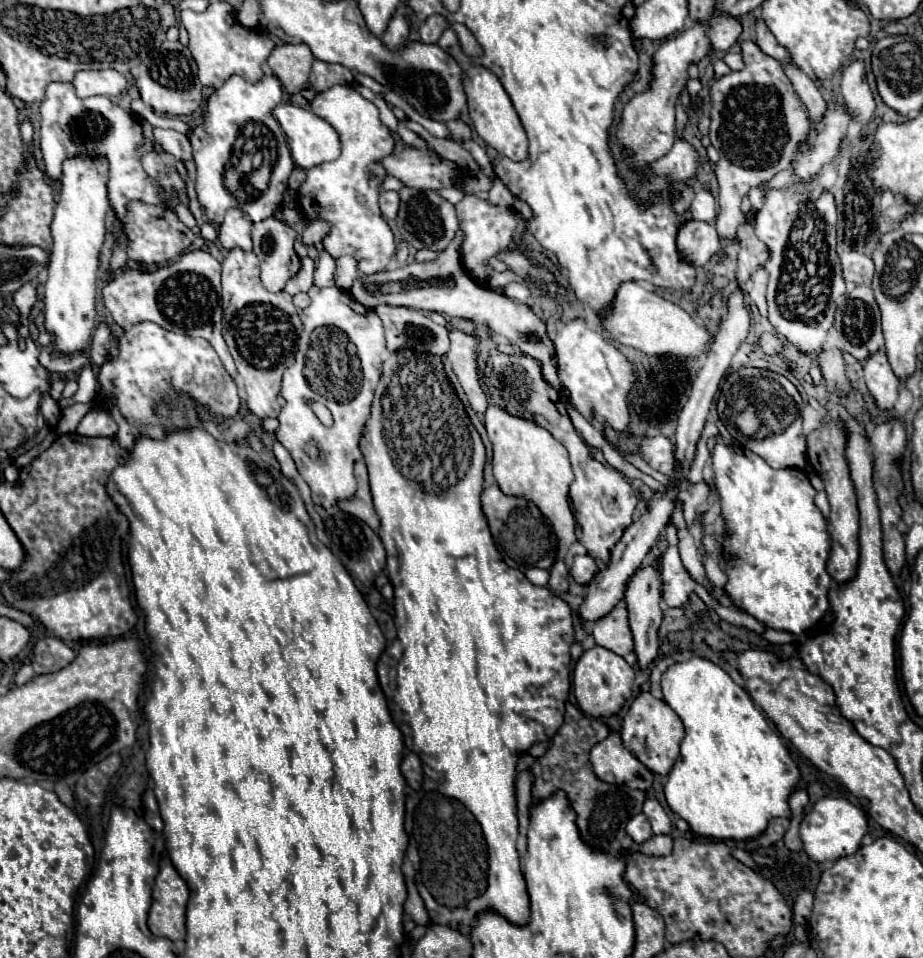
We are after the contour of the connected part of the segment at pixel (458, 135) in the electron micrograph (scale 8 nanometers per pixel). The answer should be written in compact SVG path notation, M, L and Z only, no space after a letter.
M457 118L457 120L451 120L451 124L447 124L447 128L449 128L451 138L453 138L455 142L465 142L465 140L471 140L471 138L473 138L469 124L465 124L465 122L459 120L459 118Z

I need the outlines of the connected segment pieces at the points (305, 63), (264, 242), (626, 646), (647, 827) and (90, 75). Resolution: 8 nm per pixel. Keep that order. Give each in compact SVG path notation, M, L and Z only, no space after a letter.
M279 44L273 48L271 56L267 58L269 70L281 80L287 92L299 92L301 86L307 82L313 52L307 44Z
M267 218L253 224L253 252L261 262L261 282L269 292L283 292L301 266L293 242L295 230L285 222Z
M615 606L607 616L591 624L591 632L595 642L619 656L627 656L633 652L633 636L627 624L627 610L623 606Z
M637 814L637 816L633 816L629 822L627 822L627 834L635 840L635 842L645 842L645 840L649 840L651 836L653 836L653 832L651 832L651 824L649 824L649 820L643 816L643 814Z
M79 70L73 78L79 98L87 96L117 96L127 88L127 80L117 70Z

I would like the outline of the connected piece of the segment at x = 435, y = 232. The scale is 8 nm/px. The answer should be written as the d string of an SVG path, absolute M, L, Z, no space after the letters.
M403 186L399 190L399 196L401 196L401 208L399 208L399 216L397 216L399 234L417 250L421 250L421 248L429 248L435 252L445 250L459 228L459 218L457 218L455 206L451 202L447 202L437 190L417 190L417 188Z

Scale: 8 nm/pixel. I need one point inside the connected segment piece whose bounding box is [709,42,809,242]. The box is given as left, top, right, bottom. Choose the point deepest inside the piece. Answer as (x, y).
(757, 121)

